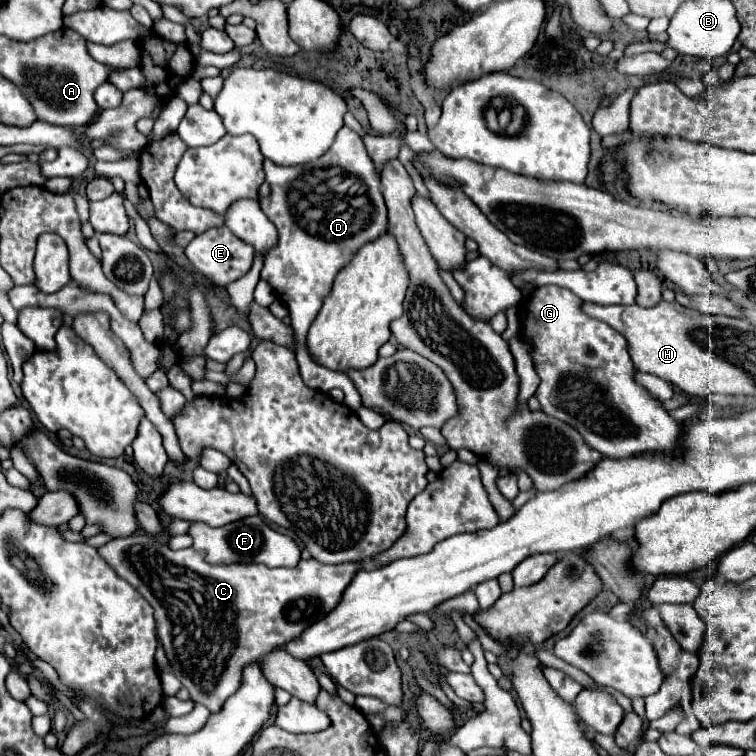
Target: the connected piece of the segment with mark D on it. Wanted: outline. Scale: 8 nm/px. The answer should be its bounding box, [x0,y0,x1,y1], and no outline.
[260,125,386,343]

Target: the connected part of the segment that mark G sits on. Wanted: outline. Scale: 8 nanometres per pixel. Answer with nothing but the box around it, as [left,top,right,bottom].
[518,285,682,459]

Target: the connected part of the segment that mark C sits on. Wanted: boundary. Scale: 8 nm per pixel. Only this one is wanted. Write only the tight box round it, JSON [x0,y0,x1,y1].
[98,533,360,713]

